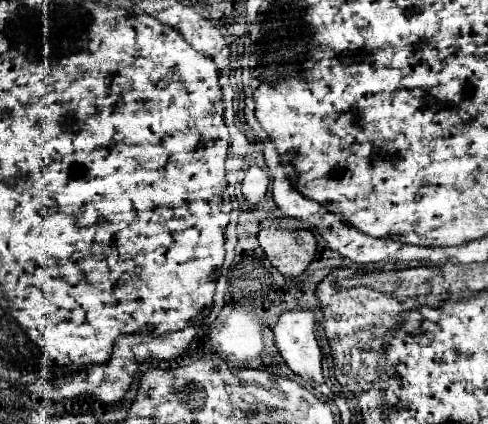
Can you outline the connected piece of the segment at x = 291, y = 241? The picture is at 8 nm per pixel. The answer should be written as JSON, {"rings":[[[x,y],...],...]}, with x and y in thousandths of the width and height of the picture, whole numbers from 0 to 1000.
{"rings":[[[549,538],[529,552],[529,571],[553,623],[586,656],[615,651],[648,604],[648,561],[635,542]]]}

